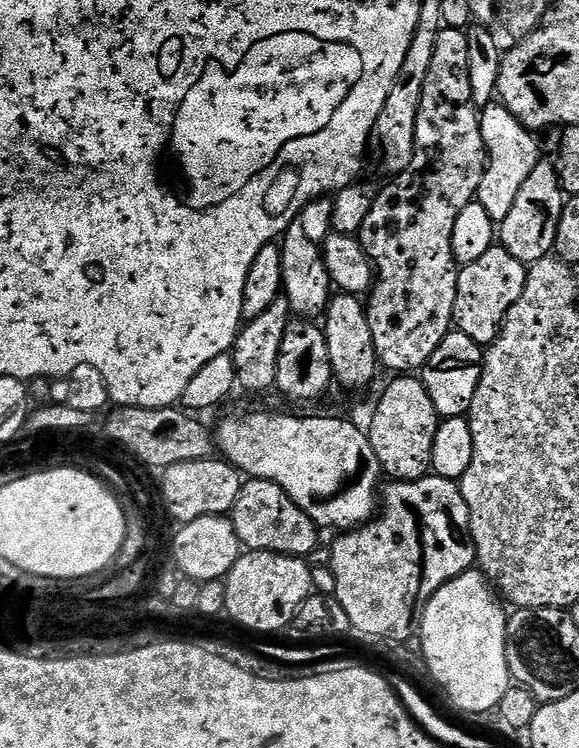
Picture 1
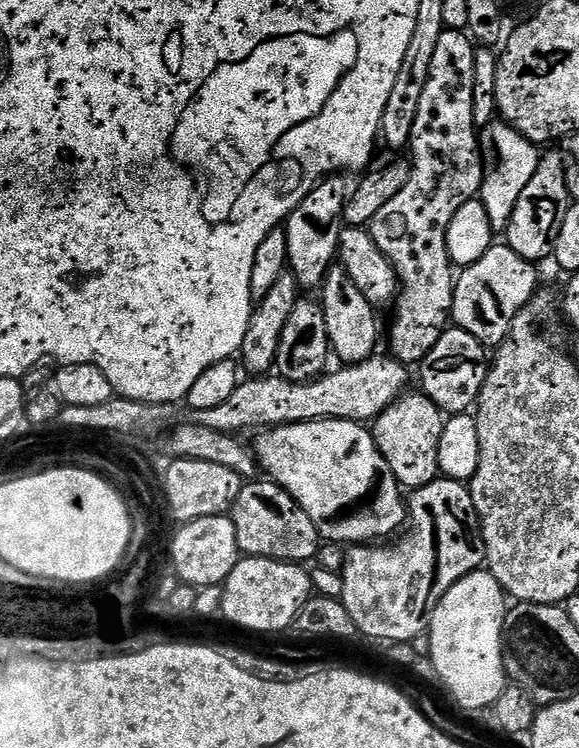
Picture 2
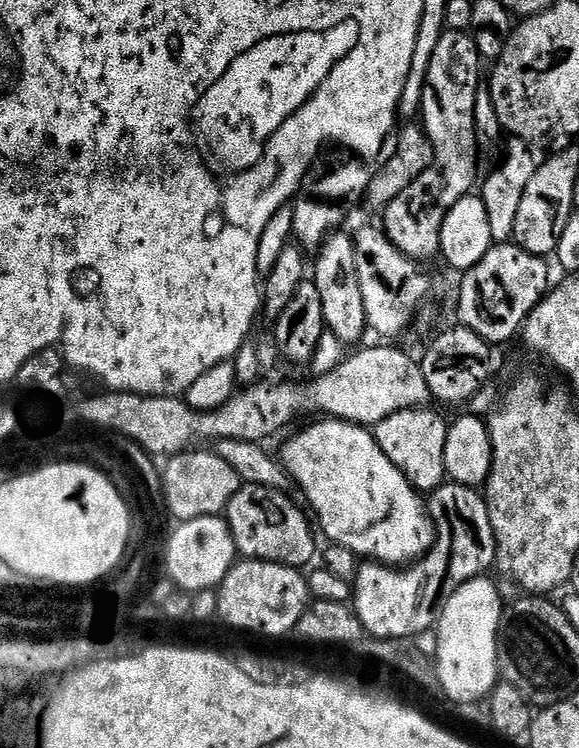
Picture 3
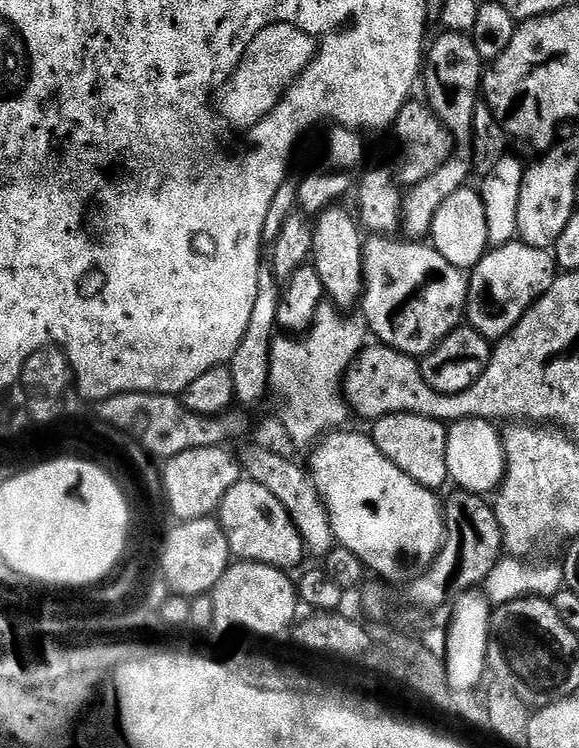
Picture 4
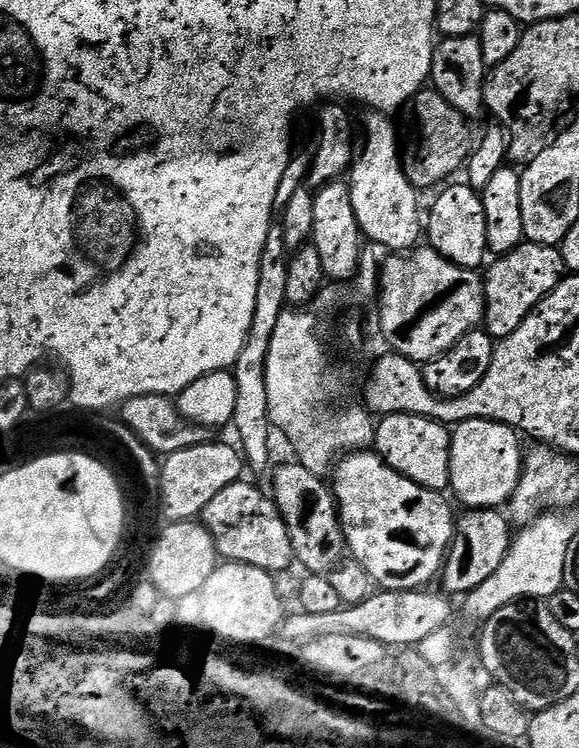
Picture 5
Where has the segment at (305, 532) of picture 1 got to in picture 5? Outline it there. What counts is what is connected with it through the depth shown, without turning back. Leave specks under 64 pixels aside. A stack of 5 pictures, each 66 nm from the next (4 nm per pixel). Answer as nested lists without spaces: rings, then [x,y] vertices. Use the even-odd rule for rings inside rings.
[[[241,478],[226,486],[226,490],[222,490],[210,502],[210,506],[206,506],[202,523],[214,533],[225,561],[258,566],[267,572],[281,574],[296,560],[296,549],[292,547],[288,524],[277,508],[275,499],[246,481]]]

